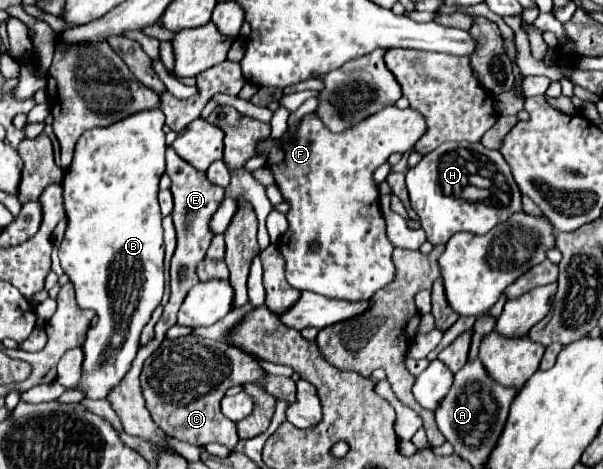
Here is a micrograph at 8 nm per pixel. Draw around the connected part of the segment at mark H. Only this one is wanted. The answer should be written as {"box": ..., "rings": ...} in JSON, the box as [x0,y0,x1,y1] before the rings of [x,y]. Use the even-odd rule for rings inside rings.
{"box":[407,142,523,246],"rings":[[[445,142],[425,154],[417,166],[407,170],[407,190],[411,208],[417,212],[433,246],[447,244],[461,230],[487,234],[495,224],[523,210],[521,192],[511,176],[509,164],[499,150],[489,150],[479,142]]]}

